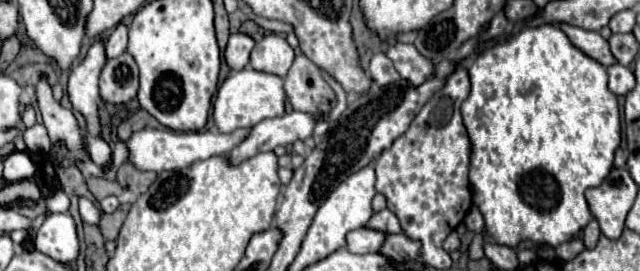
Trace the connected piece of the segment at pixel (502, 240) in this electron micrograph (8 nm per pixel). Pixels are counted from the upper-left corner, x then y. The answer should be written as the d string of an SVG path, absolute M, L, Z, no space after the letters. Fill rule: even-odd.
M541 24L541 26L523 26L515 36L493 44L491 48L483 50L479 58L475 58L469 66L469 78L471 78L471 92L469 98L463 102L461 112L463 112L463 122L469 132L473 152L471 152L471 168L469 168L469 180L473 188L473 202L481 210L485 218L485 228L487 232L497 240L497 244L505 244L515 248L521 240L531 240L531 242L543 242L549 246L559 246L561 242L571 240L575 234L579 234L585 224L591 220L589 206L585 202L583 192L587 188L599 186L603 178L609 174L613 168L613 154L621 142L621 116L619 116L619 104L617 96L609 92L607 88L607 70L603 64L597 60L589 58L583 54L577 46L571 44L565 32L561 32L553 24Z

